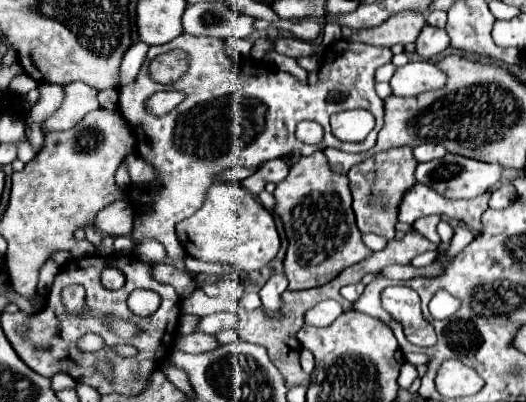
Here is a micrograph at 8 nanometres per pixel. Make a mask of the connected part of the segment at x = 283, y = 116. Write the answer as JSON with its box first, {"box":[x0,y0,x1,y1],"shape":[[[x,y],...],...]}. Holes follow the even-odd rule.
{"box":[118,35,392,259],"shape":[[[180,35],[166,45],[150,47],[136,81],[122,87],[118,93],[120,113],[132,125],[132,131],[136,135],[136,153],[144,161],[154,165],[160,173],[160,179],[131,187],[131,201],[141,209],[134,218],[132,239],[136,243],[142,243],[142,239],[146,237],[158,239],[166,247],[168,257],[182,259],[184,249],[174,233],[174,225],[198,211],[204,201],[206,189],[216,179],[216,173],[238,167],[242,163],[246,165],[246,161],[250,163],[250,167],[260,167],[262,163],[286,157],[292,151],[298,151],[300,155],[310,155],[316,151],[316,145],[308,147],[294,137],[296,123],[300,123],[302,119],[314,119],[324,127],[326,135],[318,149],[336,147],[344,153],[364,153],[372,149],[384,119],[384,99],[376,95],[374,73],[378,67],[390,63],[392,51],[390,47],[350,43],[346,39],[340,39],[332,45],[334,49],[326,47],[322,55],[322,65],[318,69],[320,81],[314,85],[300,83],[294,75],[284,71],[234,71],[234,61],[224,53],[226,49],[220,39]],[[172,49],[182,49],[190,55],[188,73],[172,85],[152,81],[148,63],[156,55]],[[166,89],[184,91],[184,101],[164,117],[150,115],[144,109],[144,99],[154,95],[156,91]],[[346,109],[368,109],[376,117],[376,127],[362,143],[342,143],[330,133],[330,115]],[[248,145],[250,159],[244,157],[242,161],[242,149],[246,149]]]}

